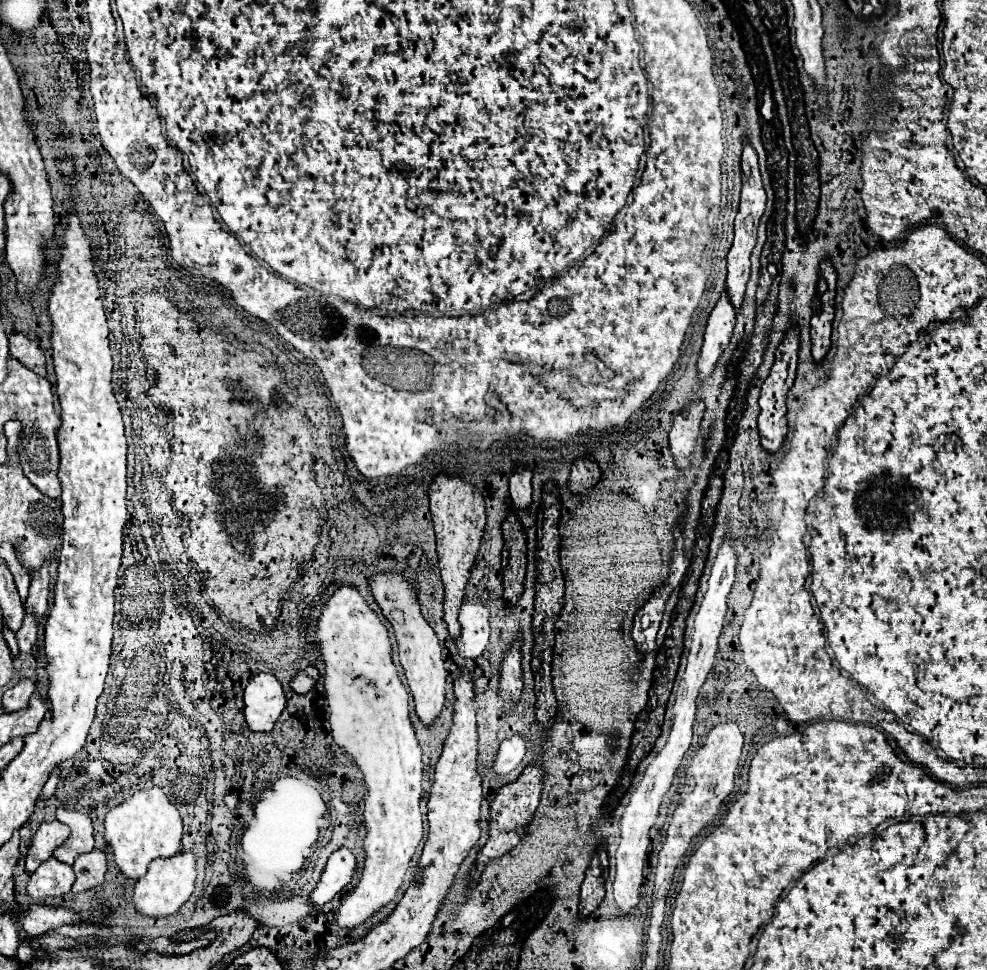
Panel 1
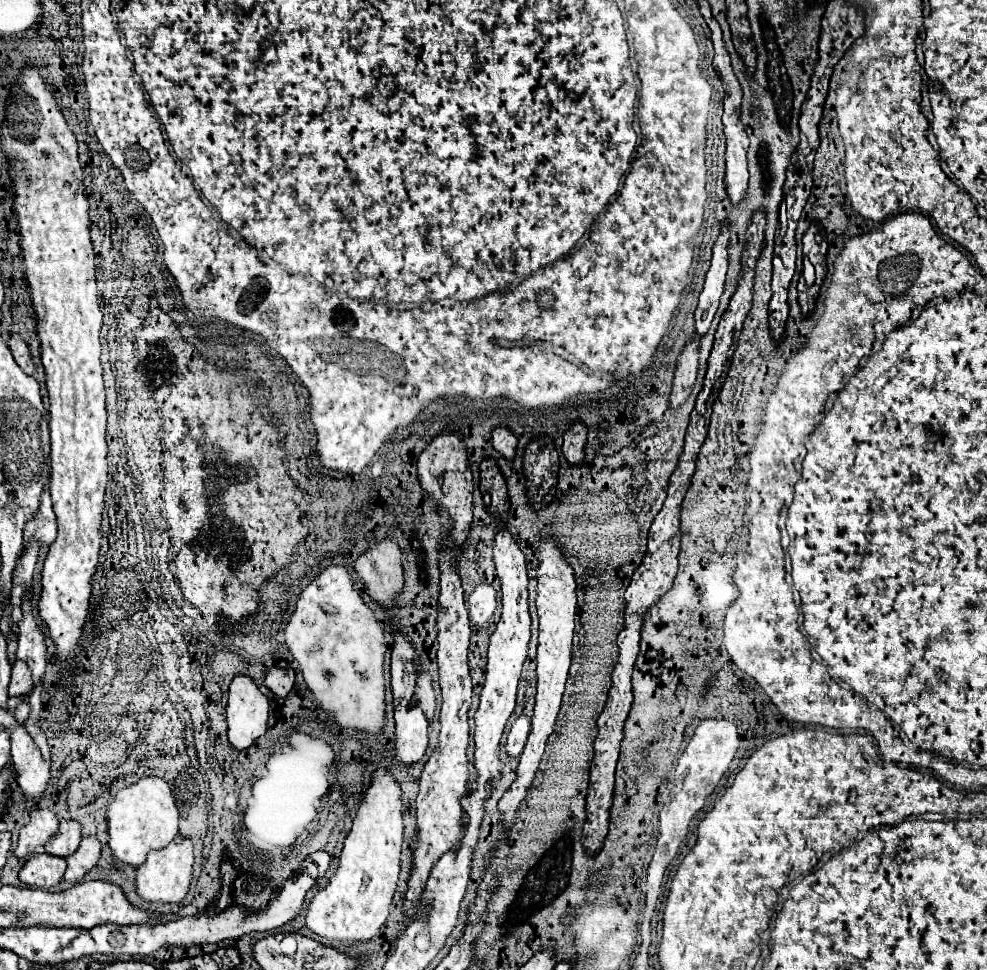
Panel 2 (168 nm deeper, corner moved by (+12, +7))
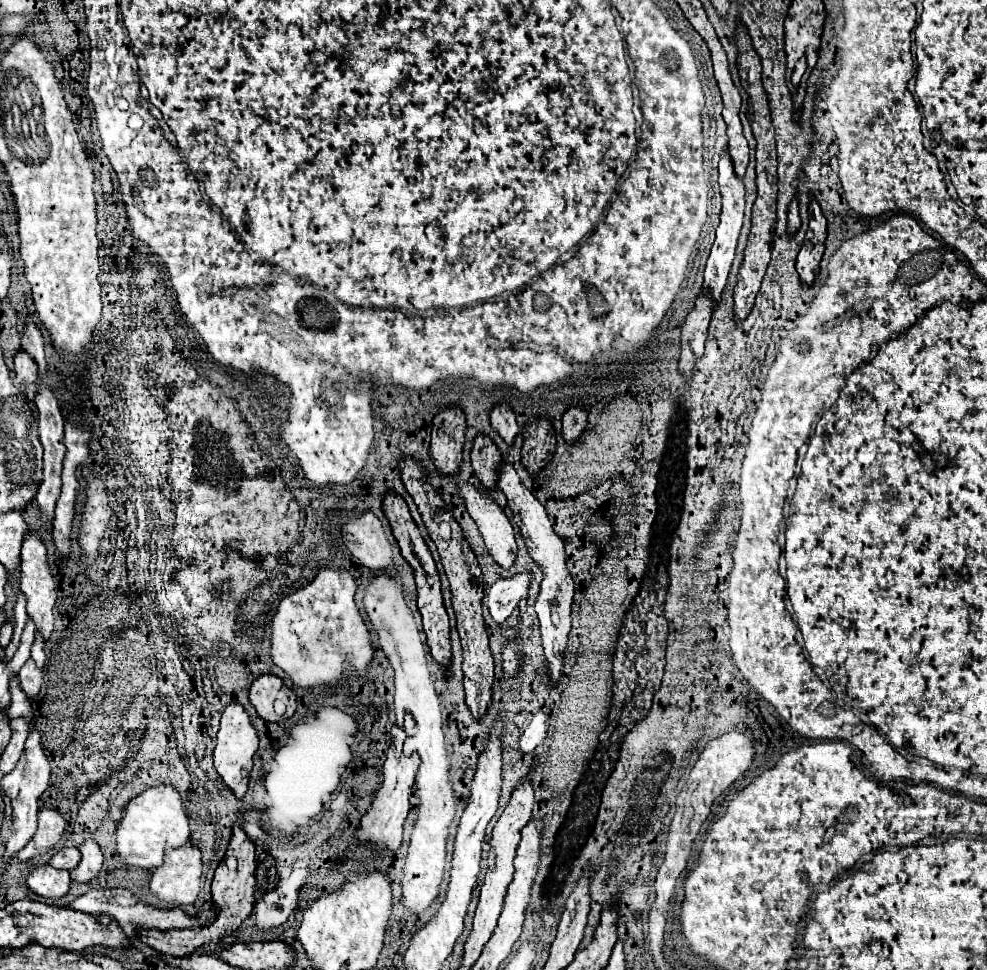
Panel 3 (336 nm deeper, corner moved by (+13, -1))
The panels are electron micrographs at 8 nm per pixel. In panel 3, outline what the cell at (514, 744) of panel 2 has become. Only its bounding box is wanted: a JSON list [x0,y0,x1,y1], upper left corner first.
[519,712,547,756]

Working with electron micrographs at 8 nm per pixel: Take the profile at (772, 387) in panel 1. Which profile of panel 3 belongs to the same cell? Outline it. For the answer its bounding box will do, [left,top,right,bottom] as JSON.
[787,200,801,238]

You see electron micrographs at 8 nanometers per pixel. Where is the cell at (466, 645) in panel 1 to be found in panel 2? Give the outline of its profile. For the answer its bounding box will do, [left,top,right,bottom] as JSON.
[468,584,496,624]

